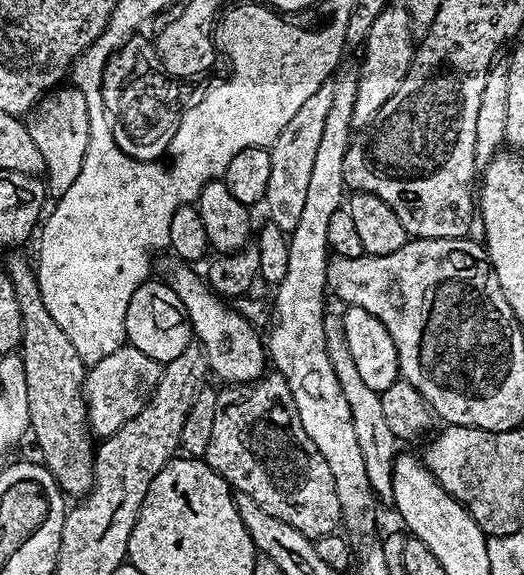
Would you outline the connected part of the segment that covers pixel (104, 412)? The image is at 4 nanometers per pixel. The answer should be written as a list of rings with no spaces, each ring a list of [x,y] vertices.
[[[122,346],[114,350],[114,354],[106,354],[102,362],[91,365],[84,374],[84,403],[88,406],[89,429],[97,437],[103,438],[113,436],[119,428],[126,426],[126,422],[130,422],[130,418],[134,418],[134,414],[138,414],[142,406],[146,406],[146,402],[152,397],[152,391],[158,386],[161,367],[161,361],[150,358],[142,354],[142,350],[131,346]]]

